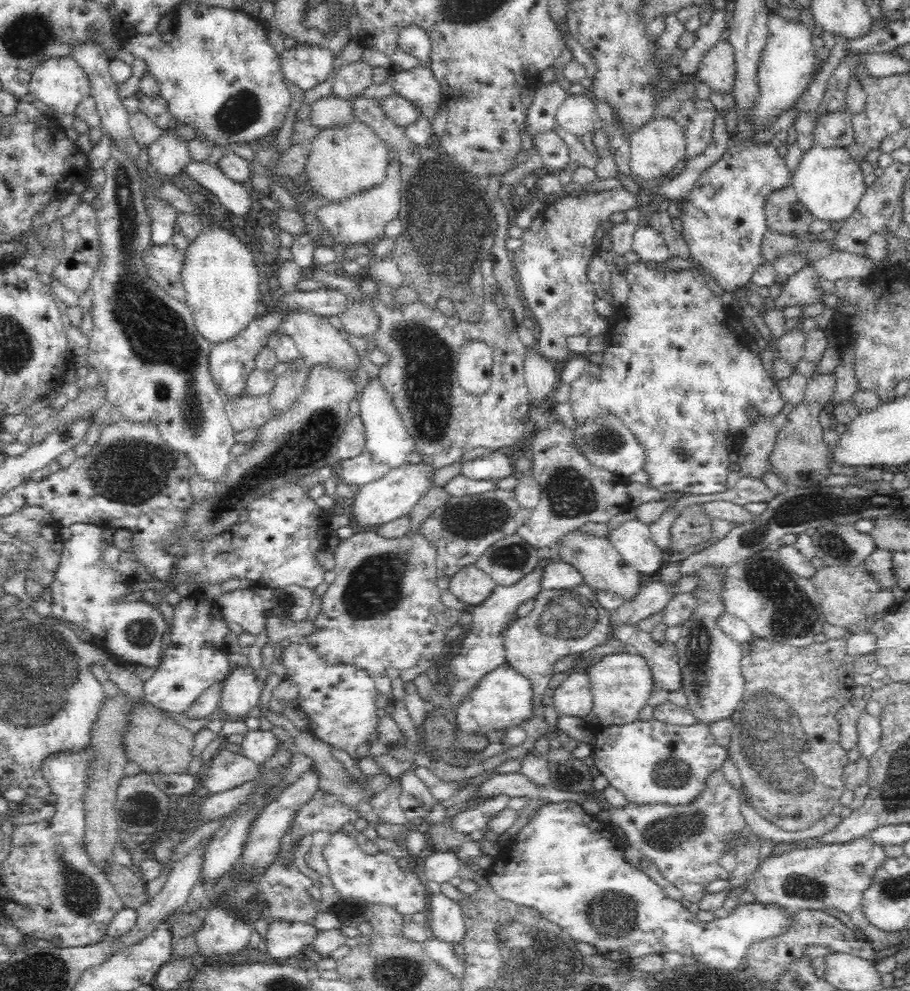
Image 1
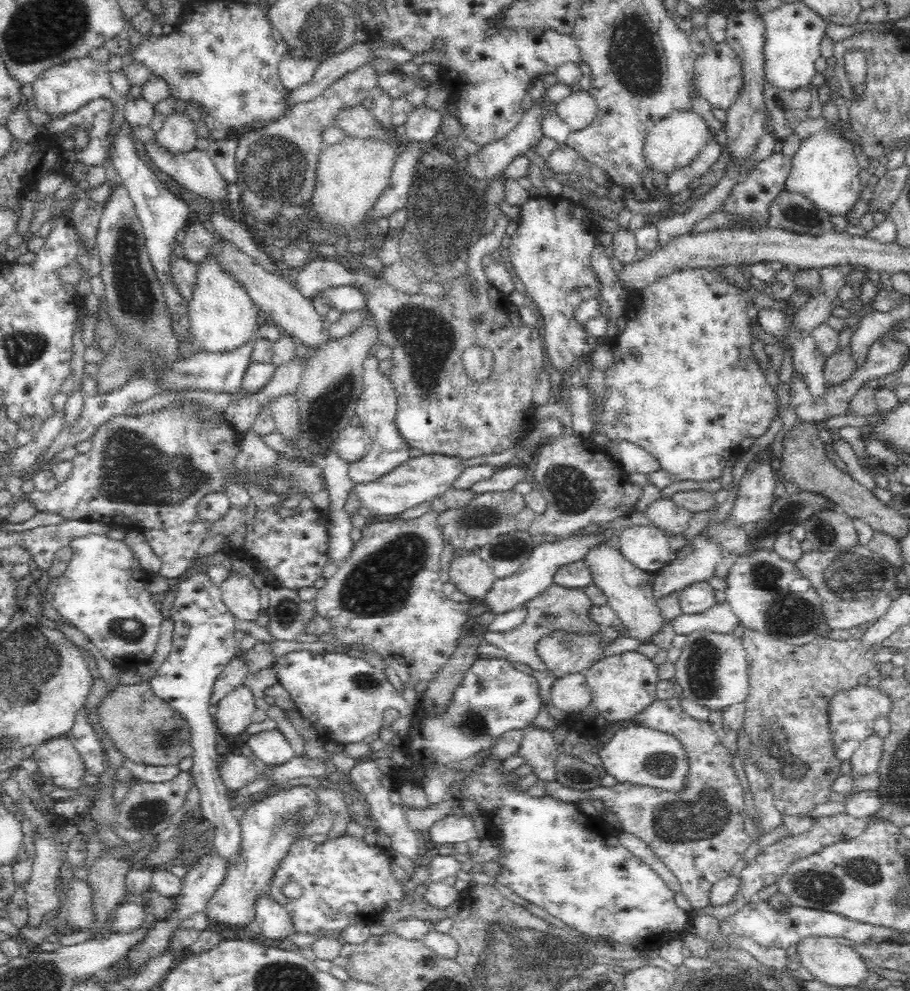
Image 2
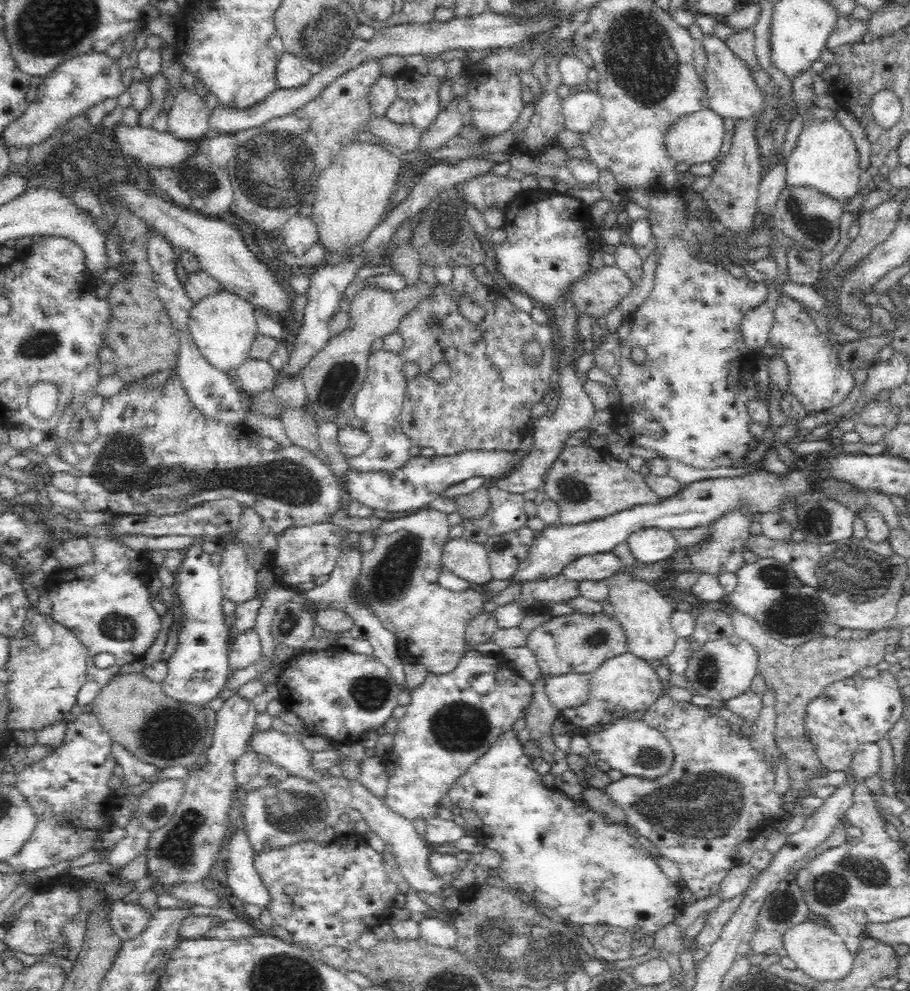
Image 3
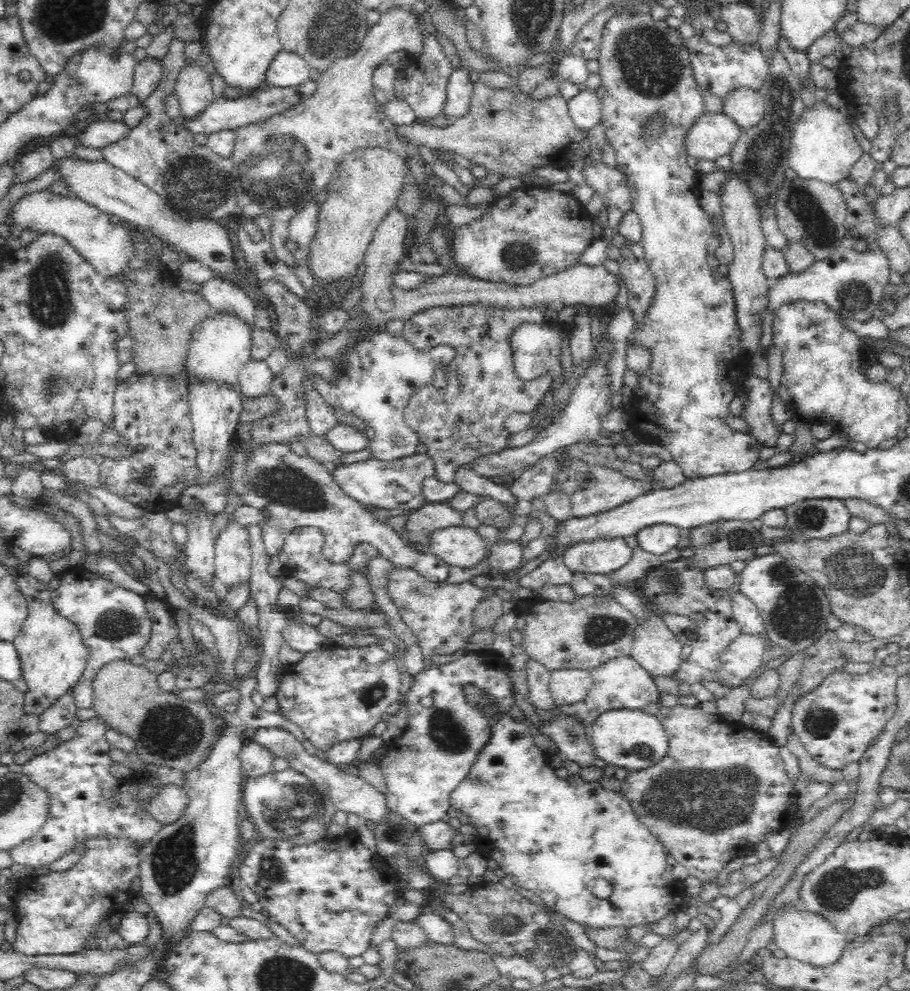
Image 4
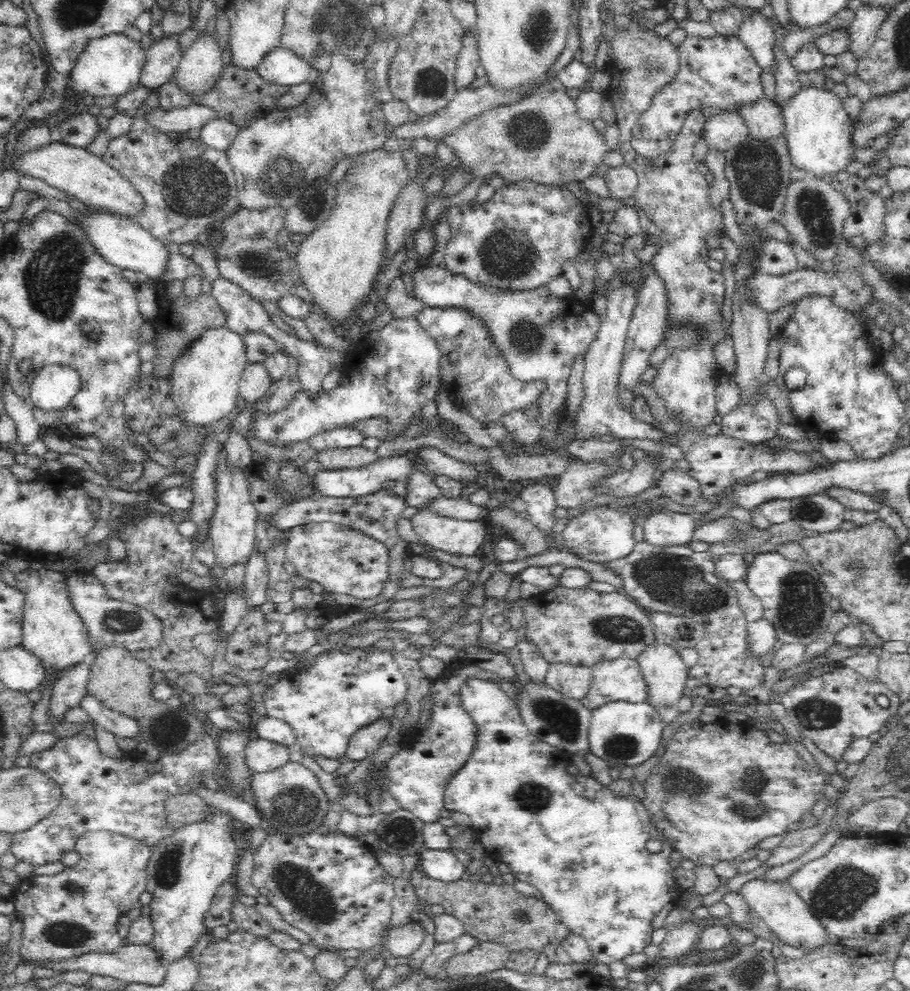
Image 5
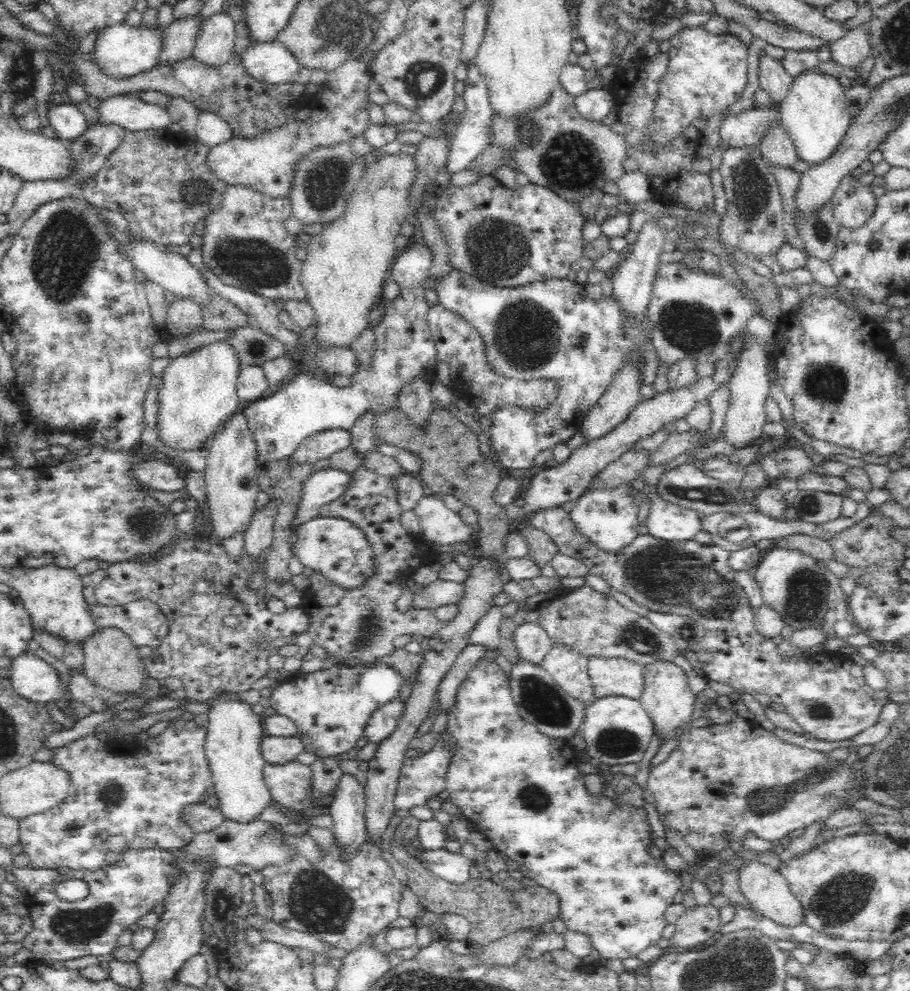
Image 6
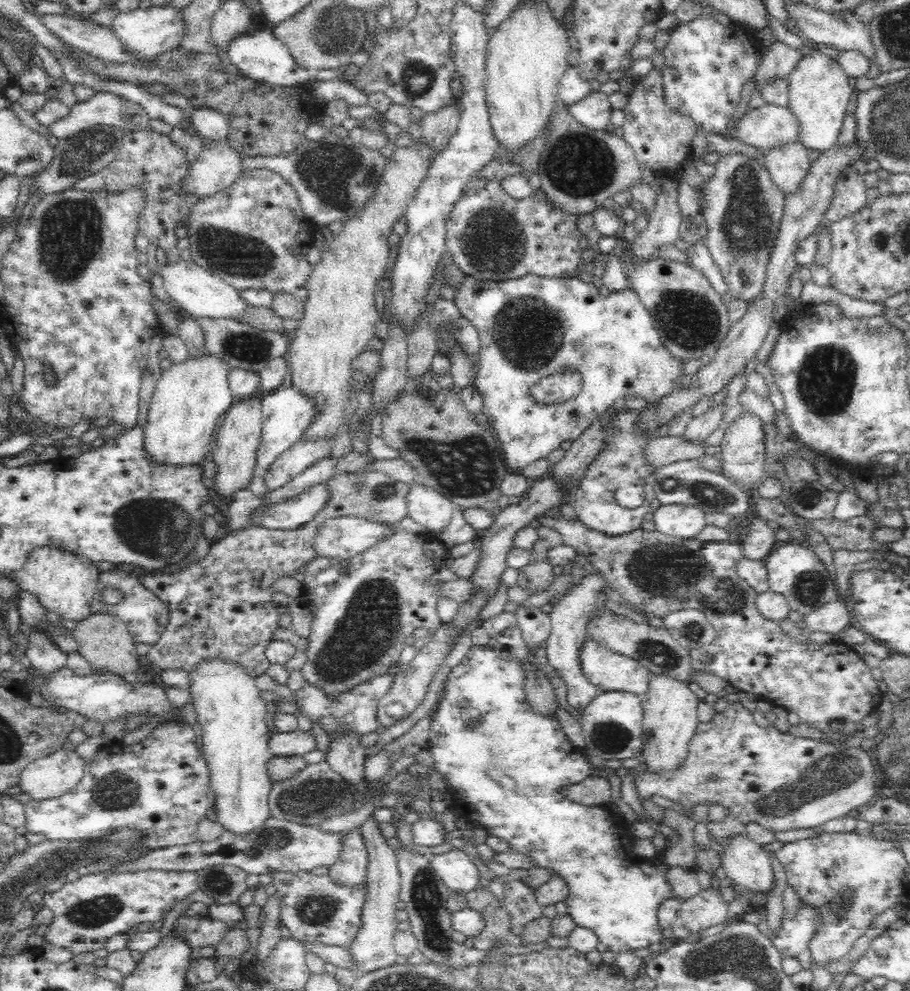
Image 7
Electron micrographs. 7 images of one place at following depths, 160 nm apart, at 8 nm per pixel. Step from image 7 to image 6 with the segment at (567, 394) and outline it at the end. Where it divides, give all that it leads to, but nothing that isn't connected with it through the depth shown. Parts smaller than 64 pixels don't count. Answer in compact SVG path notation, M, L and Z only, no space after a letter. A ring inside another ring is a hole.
M439 303L428 310L429 332L437 351L437 361L449 364L451 380L456 380L455 394L476 408L478 415L490 416L503 405L548 409L558 396L558 385L551 378L536 380L536 384L518 384L518 380L504 377L488 365L481 335L462 316L451 312Z

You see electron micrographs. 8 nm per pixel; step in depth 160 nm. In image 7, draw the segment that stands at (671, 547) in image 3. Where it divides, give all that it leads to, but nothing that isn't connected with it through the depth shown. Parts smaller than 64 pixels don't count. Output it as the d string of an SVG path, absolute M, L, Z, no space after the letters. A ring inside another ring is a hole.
M665 504L653 512L653 521L658 532L671 537L691 539L706 526L706 508Z

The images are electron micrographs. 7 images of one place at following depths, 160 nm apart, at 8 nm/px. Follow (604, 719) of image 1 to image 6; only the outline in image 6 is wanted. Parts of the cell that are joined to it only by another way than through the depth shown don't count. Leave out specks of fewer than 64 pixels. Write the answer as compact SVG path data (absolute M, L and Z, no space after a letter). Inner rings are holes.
M588 656L587 671L595 698L627 696L639 700L644 680L644 667L625 658Z

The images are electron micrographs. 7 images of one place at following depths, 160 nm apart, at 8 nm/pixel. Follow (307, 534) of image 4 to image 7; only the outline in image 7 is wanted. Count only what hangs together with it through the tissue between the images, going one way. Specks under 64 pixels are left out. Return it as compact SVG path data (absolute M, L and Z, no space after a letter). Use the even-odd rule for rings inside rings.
M358 516L326 520L314 535L316 557L348 561L384 540L396 527L396 523L377 523Z

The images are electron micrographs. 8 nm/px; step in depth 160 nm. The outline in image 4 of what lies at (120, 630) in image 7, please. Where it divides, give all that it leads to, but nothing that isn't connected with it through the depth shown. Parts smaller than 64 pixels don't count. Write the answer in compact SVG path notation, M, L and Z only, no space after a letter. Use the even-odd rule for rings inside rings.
M112 660L100 671L96 672L92 680L94 700L92 708L106 724L115 728L118 732L134 739L135 749L145 764L175 768L181 773L198 770L200 764L207 758L206 750L216 741L217 727L219 723L214 716L213 710L208 706L207 701L182 701L176 696L176 691L166 693L156 683L157 675L145 665L137 665L131 660Z

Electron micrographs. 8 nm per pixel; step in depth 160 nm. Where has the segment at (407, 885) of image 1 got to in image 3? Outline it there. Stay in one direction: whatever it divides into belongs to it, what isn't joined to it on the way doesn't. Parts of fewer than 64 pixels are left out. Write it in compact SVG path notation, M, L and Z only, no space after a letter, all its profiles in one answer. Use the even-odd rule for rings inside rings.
M339 835L326 845L317 841L302 841L291 844L288 848L272 848L265 852L256 852L252 860L254 869L268 890L270 905L267 909L273 922L286 928L296 942L318 951L325 946L338 946L347 951L358 946L360 936L364 932L370 932L379 923L378 919L389 913L399 894L397 885L384 869L382 854L370 848L359 835ZM287 885L294 885L298 894L287 895L284 892Z

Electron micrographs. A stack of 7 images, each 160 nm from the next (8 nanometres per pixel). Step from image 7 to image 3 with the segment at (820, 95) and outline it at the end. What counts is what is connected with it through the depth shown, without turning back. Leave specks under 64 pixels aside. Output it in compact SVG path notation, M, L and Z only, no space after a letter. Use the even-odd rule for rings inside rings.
M814 118L808 125L804 125L797 137L794 148L785 160L786 184L789 188L806 186L815 188L827 196L836 199L840 203L853 198L860 190L860 167L858 166L858 151L853 136L836 119L827 120Z

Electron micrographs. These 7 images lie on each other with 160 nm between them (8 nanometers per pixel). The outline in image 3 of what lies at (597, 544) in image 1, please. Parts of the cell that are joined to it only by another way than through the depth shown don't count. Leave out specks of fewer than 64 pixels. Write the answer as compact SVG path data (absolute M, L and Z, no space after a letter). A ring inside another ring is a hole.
M629 570L614 572L605 579L609 588L607 598L615 608L613 616L622 624L621 627L626 633L628 652L642 657L648 663L653 660L661 661L672 653L678 639L671 627L670 618L676 607L667 597L661 596L651 582L628 576Z

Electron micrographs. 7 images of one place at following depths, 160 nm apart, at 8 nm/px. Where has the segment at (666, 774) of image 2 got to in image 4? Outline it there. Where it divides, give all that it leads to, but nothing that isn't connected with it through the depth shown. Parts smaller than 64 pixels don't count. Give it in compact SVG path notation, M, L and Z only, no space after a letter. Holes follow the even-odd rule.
M614 708L602 712L588 727L588 737L595 750L597 759L609 765L629 770L642 771L660 763L668 750L668 737L662 723L655 714L646 713L643 709Z

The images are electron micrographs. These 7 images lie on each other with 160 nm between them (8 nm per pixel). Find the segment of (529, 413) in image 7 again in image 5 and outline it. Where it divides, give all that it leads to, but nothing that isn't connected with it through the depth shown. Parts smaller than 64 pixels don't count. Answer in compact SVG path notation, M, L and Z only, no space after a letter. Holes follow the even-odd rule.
M425 266L424 270L413 270L411 273L414 274L416 299L428 307L469 310L486 325L514 378L542 378L546 381L547 391L536 400L540 409L538 418L530 421L523 410L511 411L501 418L501 426L508 431L508 438L504 442L508 452L519 452L538 442L545 426L552 422L558 423L565 417L572 365L576 358L585 358L588 354L596 334L600 332L602 316L595 312L591 302L581 301L573 295L556 298L549 294L546 287L499 292L495 288L468 281L443 266Z

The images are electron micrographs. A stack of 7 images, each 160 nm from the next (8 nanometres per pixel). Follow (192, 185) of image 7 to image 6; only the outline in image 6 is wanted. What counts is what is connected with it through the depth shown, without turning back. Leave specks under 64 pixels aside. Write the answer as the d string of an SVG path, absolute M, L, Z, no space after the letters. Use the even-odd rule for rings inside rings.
M355 61L341 65L328 73L319 95L320 104L311 108L313 113L305 122L292 119L254 138L232 137L218 146L209 147L206 154L208 169L227 185L245 184L272 198L288 195L292 186L292 170L302 156L316 146L349 142L352 136L360 136L371 125L366 109L370 82L371 76L366 67Z

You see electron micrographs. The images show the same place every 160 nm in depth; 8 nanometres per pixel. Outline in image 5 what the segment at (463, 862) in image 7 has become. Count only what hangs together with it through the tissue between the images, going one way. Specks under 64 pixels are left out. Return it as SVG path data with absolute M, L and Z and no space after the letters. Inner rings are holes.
M425 849L419 853L420 868L434 880L455 882L461 880L465 872L460 862L450 850Z

